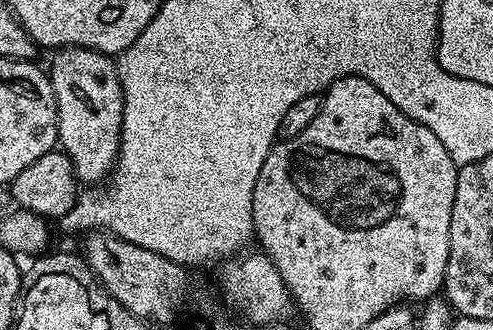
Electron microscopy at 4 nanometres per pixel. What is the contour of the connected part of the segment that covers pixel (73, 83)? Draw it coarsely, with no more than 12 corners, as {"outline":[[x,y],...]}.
{"outline":[[58,48],[47,69],[59,151],[92,186],[116,167],[116,60]]}

